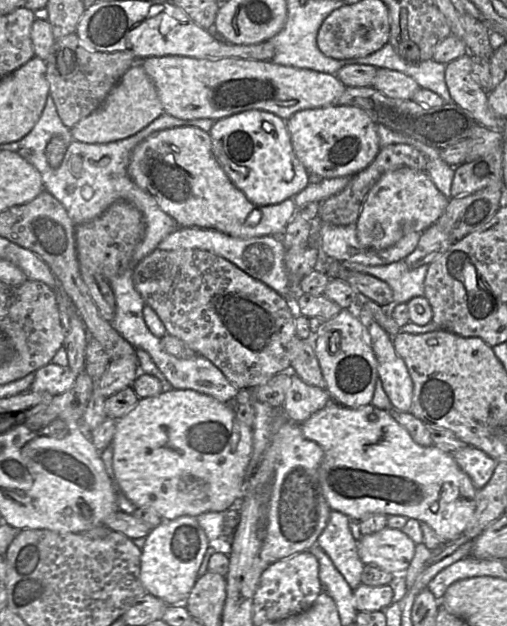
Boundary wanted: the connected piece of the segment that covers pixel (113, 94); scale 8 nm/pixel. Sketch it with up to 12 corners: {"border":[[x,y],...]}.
{"border":[[140,63],[70,130],[100,144],[132,136],[164,113]]}

